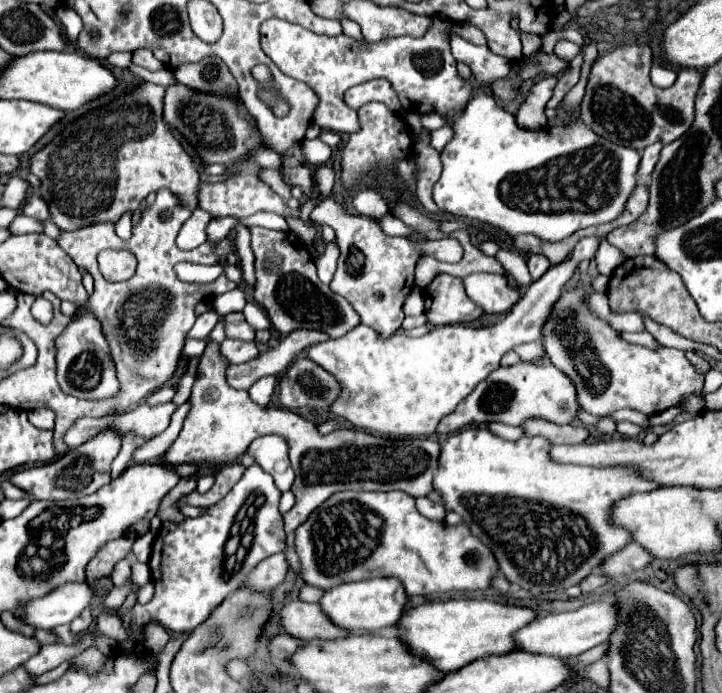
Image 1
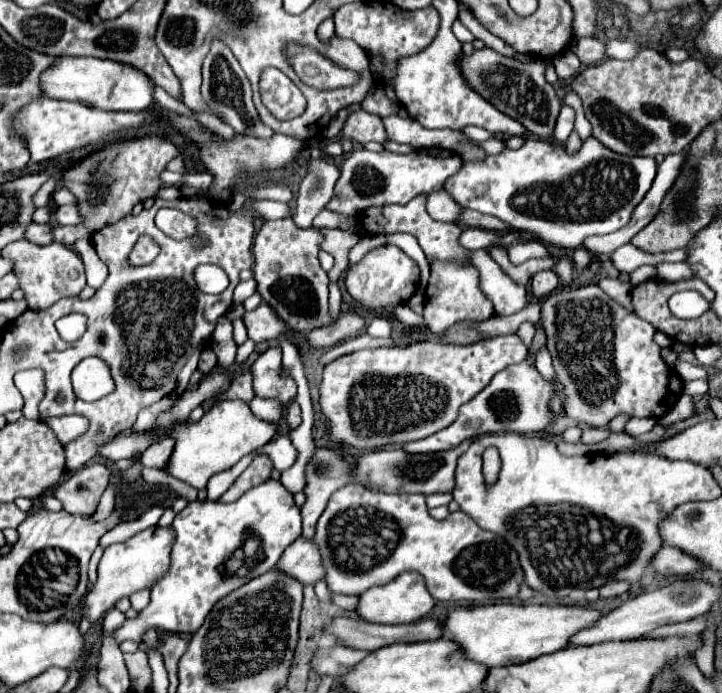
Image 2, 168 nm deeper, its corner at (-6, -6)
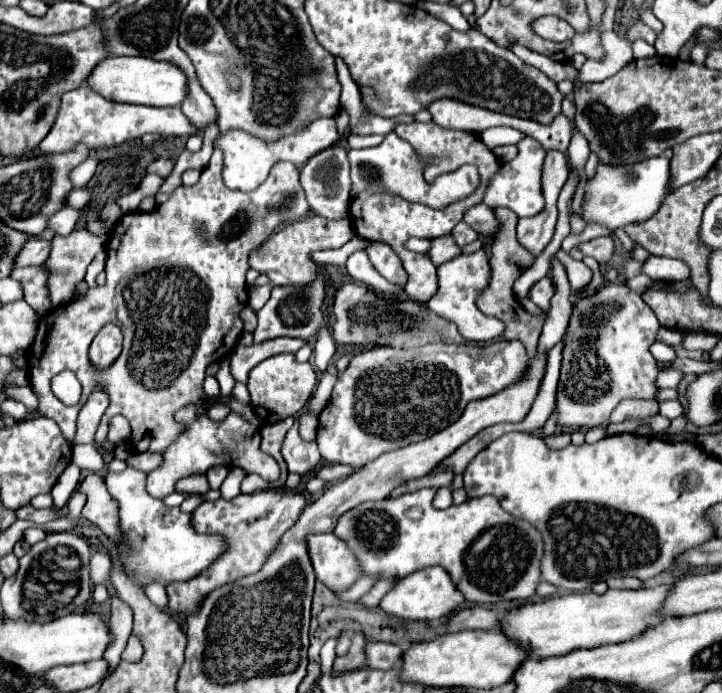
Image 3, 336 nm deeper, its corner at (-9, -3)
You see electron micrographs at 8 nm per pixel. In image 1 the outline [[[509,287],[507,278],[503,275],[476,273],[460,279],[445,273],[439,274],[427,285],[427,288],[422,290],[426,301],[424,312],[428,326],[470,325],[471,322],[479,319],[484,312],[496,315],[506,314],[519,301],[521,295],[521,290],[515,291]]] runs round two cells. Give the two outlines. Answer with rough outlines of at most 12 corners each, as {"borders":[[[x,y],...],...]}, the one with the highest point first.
{"borders":[[[439,274],[422,293],[431,327],[470,325],[484,313],[462,279]],[[491,273],[462,279],[468,299],[485,313],[508,313],[521,290]]]}

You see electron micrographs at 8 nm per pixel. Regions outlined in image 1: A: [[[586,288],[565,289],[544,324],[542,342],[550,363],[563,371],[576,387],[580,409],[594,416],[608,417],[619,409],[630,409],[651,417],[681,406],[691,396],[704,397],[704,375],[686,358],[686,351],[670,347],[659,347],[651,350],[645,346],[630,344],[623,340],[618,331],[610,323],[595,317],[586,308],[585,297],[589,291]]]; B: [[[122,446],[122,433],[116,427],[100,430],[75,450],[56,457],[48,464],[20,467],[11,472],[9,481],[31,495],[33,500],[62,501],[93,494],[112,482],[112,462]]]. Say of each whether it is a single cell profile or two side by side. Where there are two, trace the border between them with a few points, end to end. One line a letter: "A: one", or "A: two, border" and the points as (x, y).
A: one
B: one

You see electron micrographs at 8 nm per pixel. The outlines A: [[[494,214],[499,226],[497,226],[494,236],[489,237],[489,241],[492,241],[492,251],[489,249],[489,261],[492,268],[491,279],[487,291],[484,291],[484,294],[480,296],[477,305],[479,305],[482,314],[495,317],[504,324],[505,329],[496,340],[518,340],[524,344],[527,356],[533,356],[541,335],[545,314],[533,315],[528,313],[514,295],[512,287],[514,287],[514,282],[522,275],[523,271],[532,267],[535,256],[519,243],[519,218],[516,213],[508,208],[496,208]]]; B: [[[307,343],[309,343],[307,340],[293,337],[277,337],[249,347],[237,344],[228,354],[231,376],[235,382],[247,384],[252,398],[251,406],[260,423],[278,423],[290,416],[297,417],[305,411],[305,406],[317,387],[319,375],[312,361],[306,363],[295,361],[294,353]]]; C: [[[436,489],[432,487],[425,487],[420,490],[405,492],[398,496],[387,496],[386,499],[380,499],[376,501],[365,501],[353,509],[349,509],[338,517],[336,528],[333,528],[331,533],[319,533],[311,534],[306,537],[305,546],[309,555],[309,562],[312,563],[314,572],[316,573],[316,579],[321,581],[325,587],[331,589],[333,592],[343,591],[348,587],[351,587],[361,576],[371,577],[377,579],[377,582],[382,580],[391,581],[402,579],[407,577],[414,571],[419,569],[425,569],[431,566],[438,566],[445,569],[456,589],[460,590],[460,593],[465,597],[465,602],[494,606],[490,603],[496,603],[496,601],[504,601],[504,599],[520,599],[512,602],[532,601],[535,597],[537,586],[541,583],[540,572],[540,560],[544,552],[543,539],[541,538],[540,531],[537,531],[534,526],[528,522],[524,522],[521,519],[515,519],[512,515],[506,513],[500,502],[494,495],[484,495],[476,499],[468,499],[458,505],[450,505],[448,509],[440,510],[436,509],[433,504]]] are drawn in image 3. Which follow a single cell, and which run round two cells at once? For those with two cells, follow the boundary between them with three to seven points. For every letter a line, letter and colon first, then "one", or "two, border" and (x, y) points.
A: one
B: two, border (293, 354), (291, 352), (284, 352), (264, 358), (249, 371), (247, 383)
C: two, border (331, 533), (339, 538), (352, 552), (361, 575)

